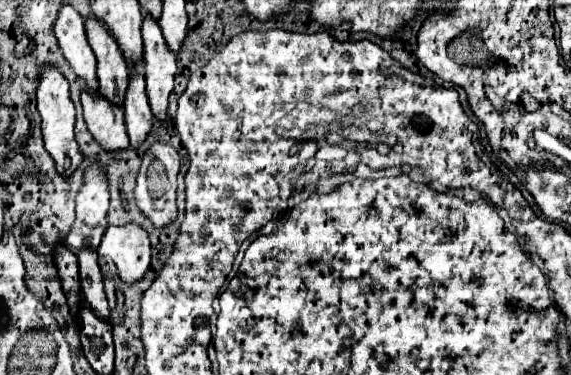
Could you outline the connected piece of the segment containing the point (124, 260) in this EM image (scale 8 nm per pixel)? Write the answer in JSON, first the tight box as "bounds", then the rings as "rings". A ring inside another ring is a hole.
{"bounds":[97,224,151,284],"rings":[[[137,224],[109,226],[97,252],[101,256],[113,258],[113,262],[117,264],[119,278],[125,284],[135,284],[149,270],[151,262],[149,238],[147,232]]]}

